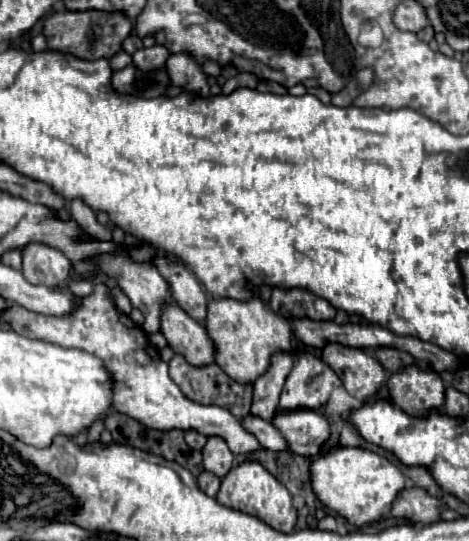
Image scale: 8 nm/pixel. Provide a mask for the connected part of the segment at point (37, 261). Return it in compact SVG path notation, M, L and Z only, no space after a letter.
M32 243L22 251L24 277L30 283L42 285L62 285L70 275L70 261L56 249L48 245Z

